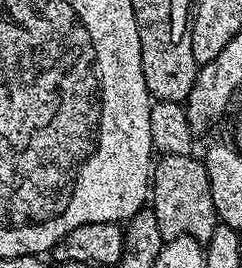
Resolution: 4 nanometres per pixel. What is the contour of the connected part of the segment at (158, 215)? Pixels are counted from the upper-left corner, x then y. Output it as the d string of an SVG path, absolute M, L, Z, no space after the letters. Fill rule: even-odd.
M195 154L160 155L150 176L150 209L165 237L190 235L206 241L217 225L214 201L210 197L210 177Z

